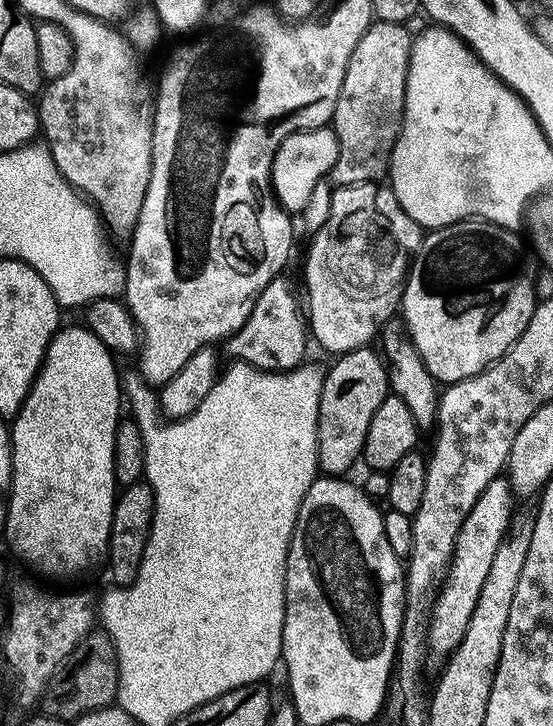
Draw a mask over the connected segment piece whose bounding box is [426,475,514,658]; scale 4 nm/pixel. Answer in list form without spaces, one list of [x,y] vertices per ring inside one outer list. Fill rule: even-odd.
[[[503,475],[492,479],[490,486],[478,494],[478,502],[474,502],[474,510],[466,514],[466,522],[458,530],[458,538],[454,542],[452,562],[448,566],[448,573],[440,584],[440,591],[432,604],[432,611],[428,613],[428,639],[426,648],[441,658],[447,658],[462,642],[470,624],[471,615],[478,605],[478,596],[485,585],[487,572],[493,565],[494,554],[507,534],[508,525],[514,515],[514,493],[511,484]]]

